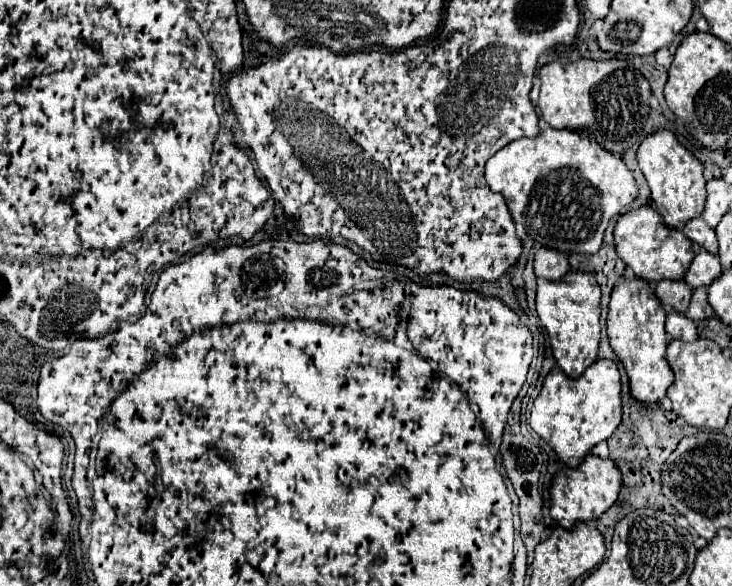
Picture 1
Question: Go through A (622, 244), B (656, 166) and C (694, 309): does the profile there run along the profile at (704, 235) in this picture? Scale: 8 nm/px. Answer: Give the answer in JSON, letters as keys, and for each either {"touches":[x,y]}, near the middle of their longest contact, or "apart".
{"A":{"touches":[688,237]},"B":{"touches":[690,219]},"C":"apart"}

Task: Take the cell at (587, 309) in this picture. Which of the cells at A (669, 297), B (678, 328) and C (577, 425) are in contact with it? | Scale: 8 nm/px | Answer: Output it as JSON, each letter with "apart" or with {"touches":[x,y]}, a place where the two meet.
{"A":"apart","B":"apart","C":{"touches":[577,376]}}

